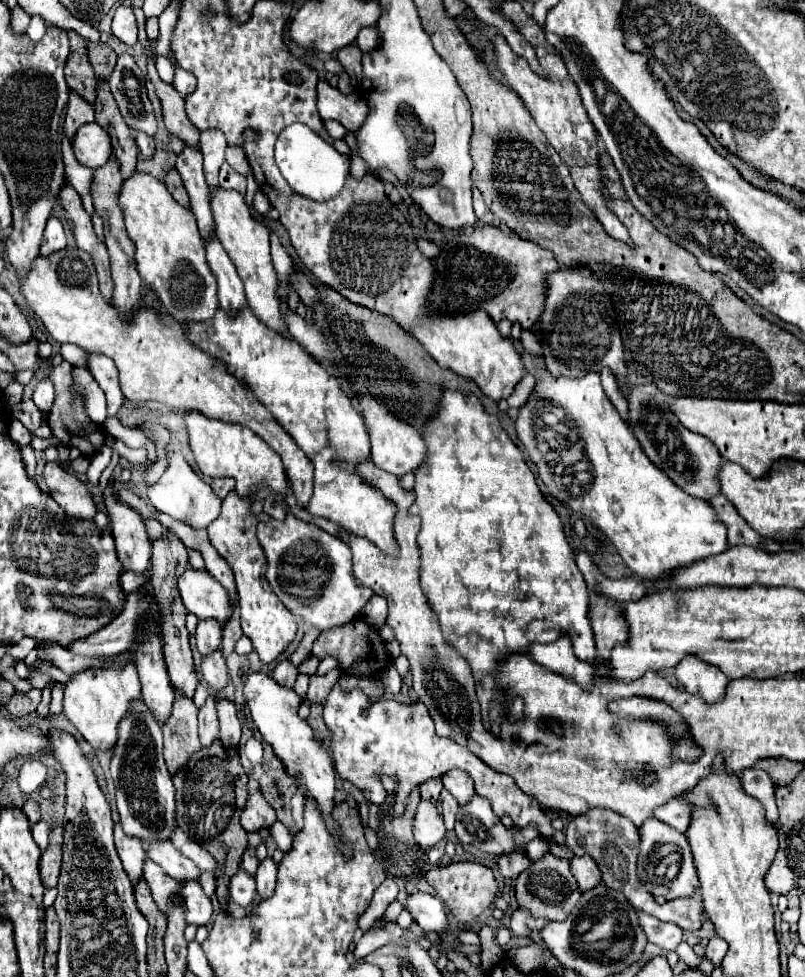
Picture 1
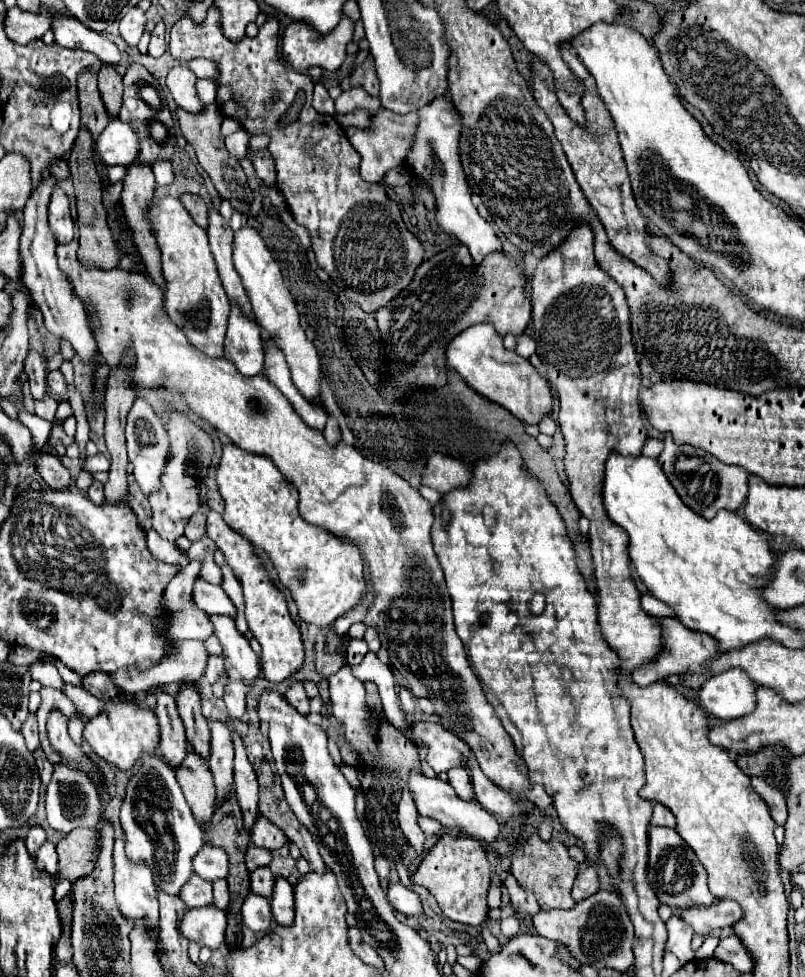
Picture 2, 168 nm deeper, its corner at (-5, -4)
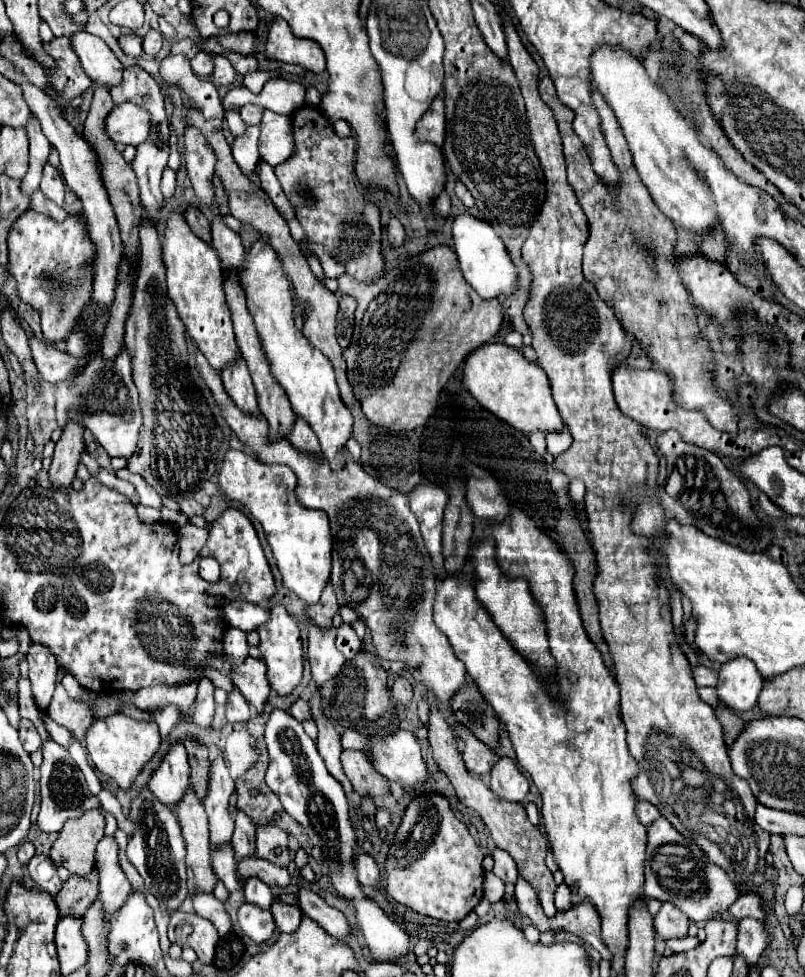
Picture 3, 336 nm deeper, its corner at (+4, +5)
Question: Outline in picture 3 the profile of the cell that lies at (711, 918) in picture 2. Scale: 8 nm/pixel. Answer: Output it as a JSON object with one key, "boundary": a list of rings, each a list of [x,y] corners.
{"boundary":[[[747,890],[745,894],[741,894],[737,898],[737,902],[733,902],[733,906],[729,908],[729,914],[735,920],[741,920],[745,916],[751,916],[751,918],[757,918],[757,920],[767,920],[769,918],[765,914],[765,910],[763,910],[761,896],[757,892],[753,892],[753,890]]]}

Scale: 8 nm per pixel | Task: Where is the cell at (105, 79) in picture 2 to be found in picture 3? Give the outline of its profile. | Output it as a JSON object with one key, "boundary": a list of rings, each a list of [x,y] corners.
{"boundary":[[[95,86],[93,92],[93,102],[91,102],[91,110],[89,116],[85,120],[85,128],[83,128],[83,136],[85,140],[93,146],[97,160],[99,160],[99,170],[101,170],[101,178],[105,182],[109,200],[115,208],[115,216],[117,216],[117,224],[119,224],[119,232],[121,232],[121,240],[123,240],[123,250],[125,250],[125,258],[131,260],[131,264],[135,266],[137,258],[139,258],[139,224],[143,220],[143,206],[141,206],[141,198],[139,198],[139,184],[137,184],[137,176],[131,168],[129,162],[125,162],[123,154],[115,150],[113,140],[107,136],[105,132],[105,118],[107,114],[113,110],[113,100],[109,90],[105,90],[103,86]]]}

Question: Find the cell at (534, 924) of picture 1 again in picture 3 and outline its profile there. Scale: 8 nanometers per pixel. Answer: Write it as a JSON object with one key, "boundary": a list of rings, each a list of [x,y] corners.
{"boundary":[[[495,848],[495,852],[493,852],[493,860],[495,860],[493,874],[499,876],[503,882],[515,884],[519,872],[517,872],[517,864],[515,864],[515,860],[511,858],[511,854],[505,852],[505,850],[501,850],[501,848]]]}

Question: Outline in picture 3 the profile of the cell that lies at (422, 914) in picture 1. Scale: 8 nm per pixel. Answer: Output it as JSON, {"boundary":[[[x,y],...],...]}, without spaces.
{"boundary":[[[365,852],[355,854],[353,868],[357,872],[357,880],[361,884],[365,884],[365,886],[375,888],[381,882],[381,872],[377,870],[377,864],[375,864],[375,860],[369,854],[365,854]]]}

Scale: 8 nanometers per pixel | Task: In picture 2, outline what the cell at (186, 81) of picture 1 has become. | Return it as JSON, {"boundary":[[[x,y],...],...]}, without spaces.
{"boundary":[[[198,79],[196,81],[196,91],[198,91],[198,99],[204,105],[214,103],[214,99],[216,99],[216,85],[214,85],[212,79]]]}

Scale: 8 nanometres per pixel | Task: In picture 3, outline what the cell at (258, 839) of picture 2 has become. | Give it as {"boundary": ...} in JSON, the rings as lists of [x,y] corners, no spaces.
{"boundary":[[[259,826],[257,828],[257,856],[277,866],[287,868],[287,864],[291,862],[289,834],[277,826]]]}

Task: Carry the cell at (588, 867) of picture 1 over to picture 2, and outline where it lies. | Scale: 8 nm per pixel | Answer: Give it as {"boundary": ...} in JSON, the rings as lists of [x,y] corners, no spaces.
{"boundary":[[[592,863],[588,865],[574,881],[574,887],[572,887],[572,895],[574,895],[574,901],[582,901],[586,897],[590,897],[592,893],[596,893],[600,889],[600,879],[598,879],[598,867]]]}

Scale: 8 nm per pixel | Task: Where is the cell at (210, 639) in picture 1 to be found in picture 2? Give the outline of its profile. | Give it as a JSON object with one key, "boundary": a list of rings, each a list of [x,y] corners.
{"boundary":[[[210,655],[208,657],[208,665],[206,665],[206,679],[208,679],[208,683],[216,683],[222,671],[224,671],[222,655]]]}

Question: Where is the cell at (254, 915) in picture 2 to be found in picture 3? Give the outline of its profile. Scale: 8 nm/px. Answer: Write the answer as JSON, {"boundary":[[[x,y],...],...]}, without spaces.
{"boundary":[[[243,904],[239,908],[237,922],[241,930],[255,942],[267,942],[275,932],[275,920],[269,910],[257,910],[253,904]]]}

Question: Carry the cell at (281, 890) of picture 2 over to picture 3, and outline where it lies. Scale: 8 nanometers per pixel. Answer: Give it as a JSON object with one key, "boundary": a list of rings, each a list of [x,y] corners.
{"boundary":[[[273,902],[271,906],[271,914],[275,918],[275,924],[279,928],[279,932],[295,932],[301,924],[301,918],[303,918],[303,912],[297,904],[281,904],[281,902]]]}

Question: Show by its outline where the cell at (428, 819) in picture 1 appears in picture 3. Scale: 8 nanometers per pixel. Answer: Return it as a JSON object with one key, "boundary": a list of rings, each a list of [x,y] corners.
{"boundary":[[[343,750],[341,752],[341,764],[343,764],[343,770],[345,770],[345,774],[349,776],[349,780],[353,784],[353,790],[359,796],[369,794],[377,802],[377,798],[383,798],[383,796],[391,794],[389,784],[387,784],[385,778],[381,778],[379,788],[377,788],[377,772],[371,768],[365,754]]]}

